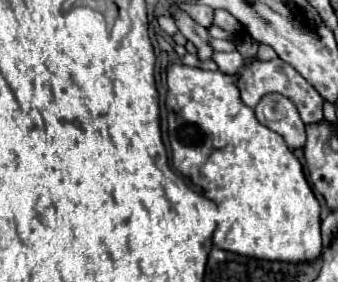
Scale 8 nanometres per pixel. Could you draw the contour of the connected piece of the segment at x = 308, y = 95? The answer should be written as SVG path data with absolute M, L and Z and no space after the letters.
M238 51L232 53L214 53L212 61L218 65L218 69L226 75L236 75L236 85L240 89L240 97L248 107L256 107L256 103L268 95L268 93L280 93L284 97L288 97L304 123L318 123L322 121L322 97L318 95L318 91L306 81L302 79L302 75L298 75L298 71L294 71L294 67L290 67L290 63L282 61L282 59L270 59L270 61L260 61L260 59L252 59L252 61L244 61L244 57Z

